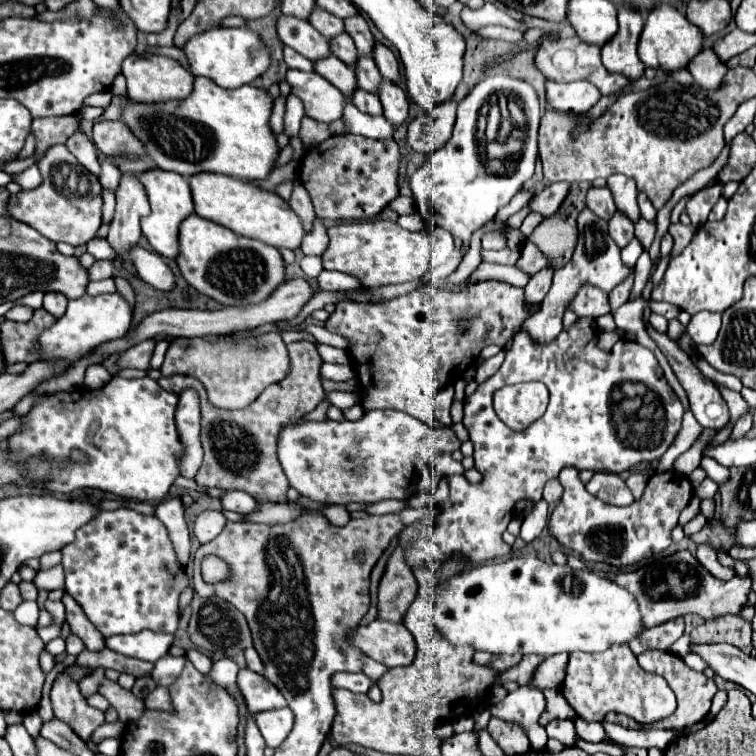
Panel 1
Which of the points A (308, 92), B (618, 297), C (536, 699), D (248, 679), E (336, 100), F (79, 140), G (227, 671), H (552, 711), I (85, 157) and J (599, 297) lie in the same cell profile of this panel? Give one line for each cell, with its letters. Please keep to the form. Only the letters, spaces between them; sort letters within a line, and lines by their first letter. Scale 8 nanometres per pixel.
A E
B
C
D
F I
G
H
J

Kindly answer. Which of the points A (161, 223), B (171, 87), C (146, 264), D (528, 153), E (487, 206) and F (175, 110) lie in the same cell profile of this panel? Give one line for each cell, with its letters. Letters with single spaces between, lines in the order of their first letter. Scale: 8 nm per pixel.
A
B
C
D E
F

